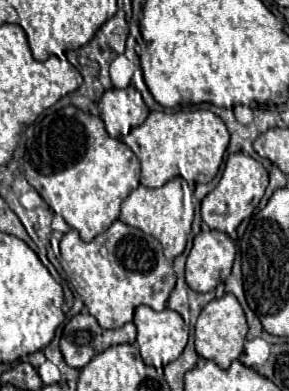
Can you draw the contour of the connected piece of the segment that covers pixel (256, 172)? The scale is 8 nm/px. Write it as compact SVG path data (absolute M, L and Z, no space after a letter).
M231 153L227 157L227 163L225 163L225 171L221 175L221 181L219 185L205 195L205 199L201 201L201 217L203 221L211 227L211 229L217 229L217 231L223 231L227 235L235 233L235 229L239 227L239 223L249 217L253 213L253 209L259 205L265 189L267 189L267 183L269 183L269 175L267 175L267 169L255 161L251 155L245 155L245 153Z

